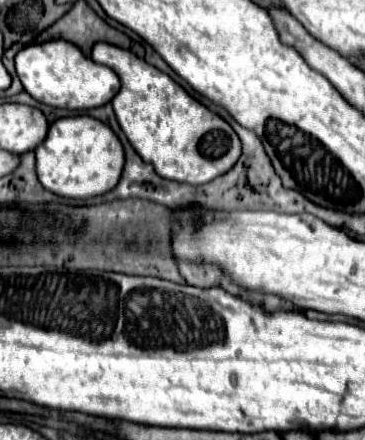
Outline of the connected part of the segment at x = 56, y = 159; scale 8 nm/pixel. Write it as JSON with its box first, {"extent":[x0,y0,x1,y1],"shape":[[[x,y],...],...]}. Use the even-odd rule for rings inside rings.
{"extent":[34,115,124,199],"shape":[[[90,115],[64,117],[50,125],[46,139],[34,149],[36,173],[44,189],[70,199],[104,195],[114,189],[124,167],[124,149],[114,131]]]}

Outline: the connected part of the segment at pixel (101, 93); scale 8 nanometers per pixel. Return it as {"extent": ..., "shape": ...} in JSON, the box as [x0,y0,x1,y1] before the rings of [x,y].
{"extent":[14,39,120,111],"shape":[[[52,39],[44,43],[30,43],[18,51],[14,61],[16,61],[18,79],[22,81],[24,89],[36,101],[46,103],[50,107],[60,107],[70,111],[102,107],[110,103],[120,89],[118,75],[114,75],[112,69],[106,69],[104,65],[98,65],[92,59],[84,57],[76,45],[70,45],[70,41]]]}

